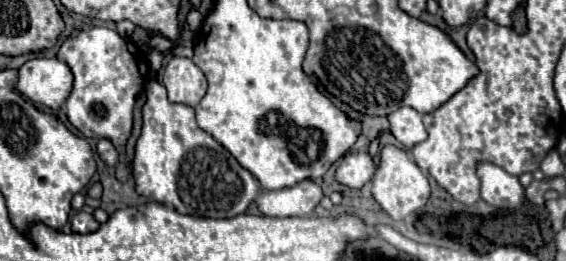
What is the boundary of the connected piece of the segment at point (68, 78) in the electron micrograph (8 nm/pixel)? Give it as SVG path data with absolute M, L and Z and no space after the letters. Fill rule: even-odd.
M34 57L20 67L16 89L34 103L60 109L72 89L72 71L56 57Z

